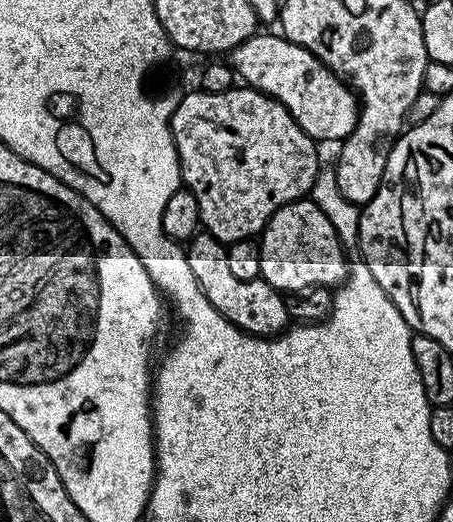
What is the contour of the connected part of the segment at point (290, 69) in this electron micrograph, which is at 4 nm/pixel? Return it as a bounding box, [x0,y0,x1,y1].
[229,32,360,143]

